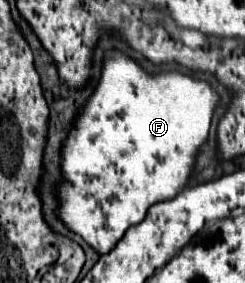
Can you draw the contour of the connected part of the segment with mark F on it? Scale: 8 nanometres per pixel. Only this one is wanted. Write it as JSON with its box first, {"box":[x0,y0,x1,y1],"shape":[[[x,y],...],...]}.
{"box":[58,51,218,255],"shape":[[[110,51],[106,55],[106,61],[104,61],[104,67],[102,67],[102,79],[94,91],[94,95],[88,99],[88,103],[84,105],[84,109],[80,111],[80,115],[76,117],[76,125],[72,127],[68,139],[64,141],[64,147],[62,147],[62,171],[64,171],[64,185],[58,189],[58,195],[60,195],[60,219],[66,223],[66,217],[76,217],[74,221],[74,231],[88,243],[92,245],[100,255],[102,253],[108,253],[112,251],[118,241],[124,237],[124,233],[128,231],[128,227],[140,223],[148,211],[150,205],[158,203],[158,201],[164,201],[164,199],[170,199],[174,197],[178,191],[184,189],[186,181],[188,181],[188,175],[194,167],[194,159],[196,159],[196,153],[200,149],[200,145],[208,139],[208,129],[210,129],[210,121],[212,121],[212,111],[218,103],[218,95],[214,93],[214,89],[206,83],[206,81],[200,81],[200,79],[192,79],[192,77],[186,77],[182,73],[162,73],[162,75],[148,75],[140,69],[140,65],[132,59],[128,59],[124,53],[120,51]]]}

